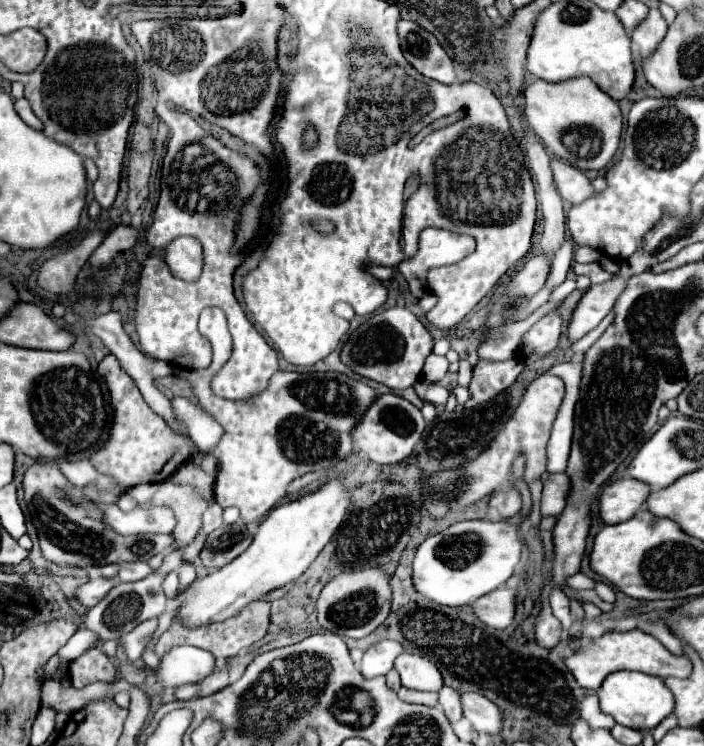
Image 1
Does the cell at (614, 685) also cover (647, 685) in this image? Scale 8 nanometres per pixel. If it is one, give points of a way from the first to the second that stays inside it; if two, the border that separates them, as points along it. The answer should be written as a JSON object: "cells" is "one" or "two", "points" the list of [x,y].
{"cells":"one","points":[[631,689]]}

